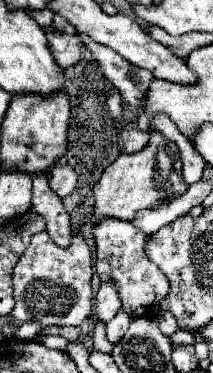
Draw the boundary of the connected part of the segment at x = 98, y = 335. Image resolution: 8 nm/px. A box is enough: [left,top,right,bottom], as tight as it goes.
[93,320,111,354]

